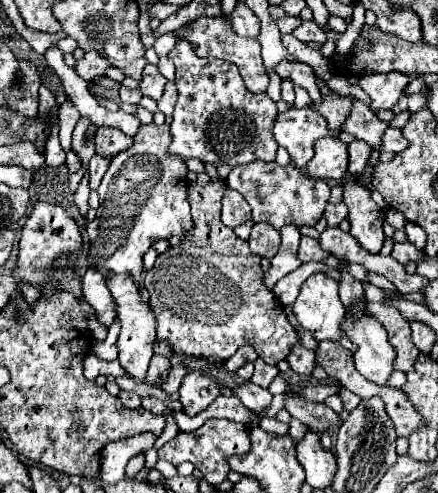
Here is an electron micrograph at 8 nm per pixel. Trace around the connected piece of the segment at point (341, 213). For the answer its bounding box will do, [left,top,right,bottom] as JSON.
[325,202,347,228]

